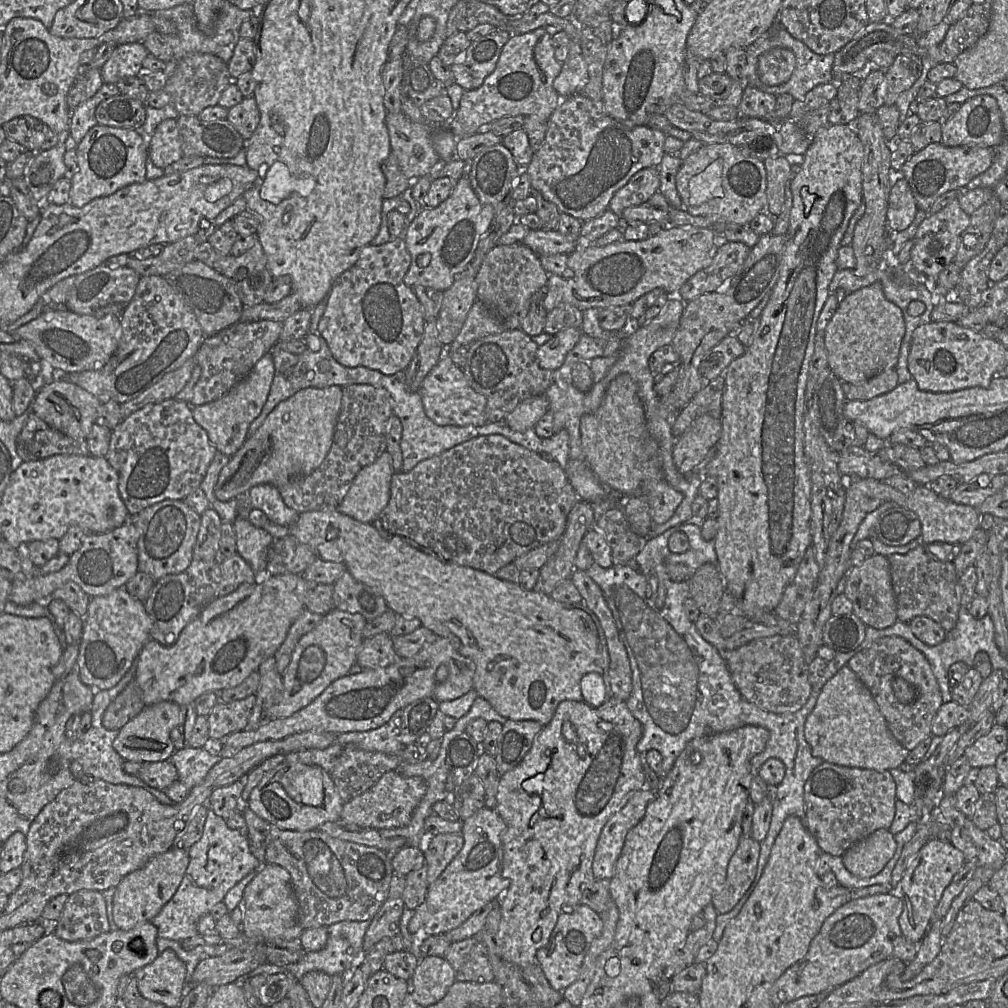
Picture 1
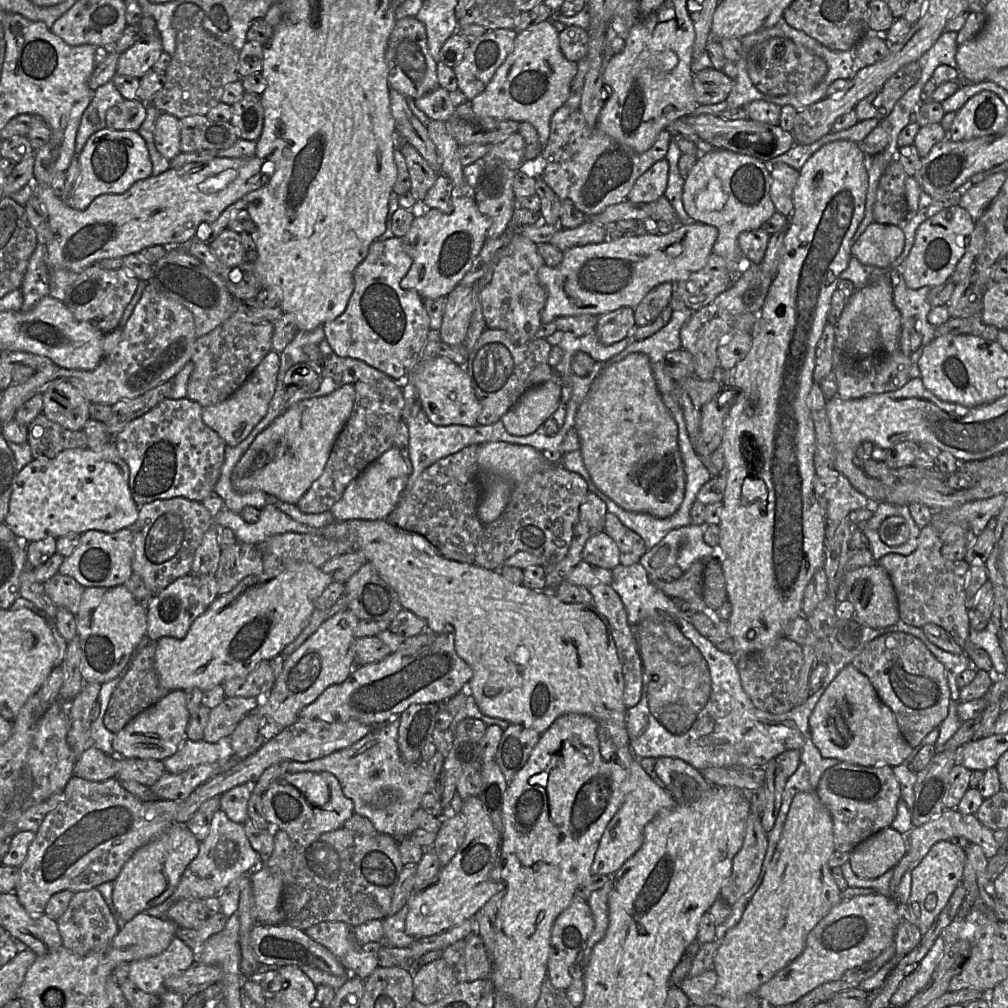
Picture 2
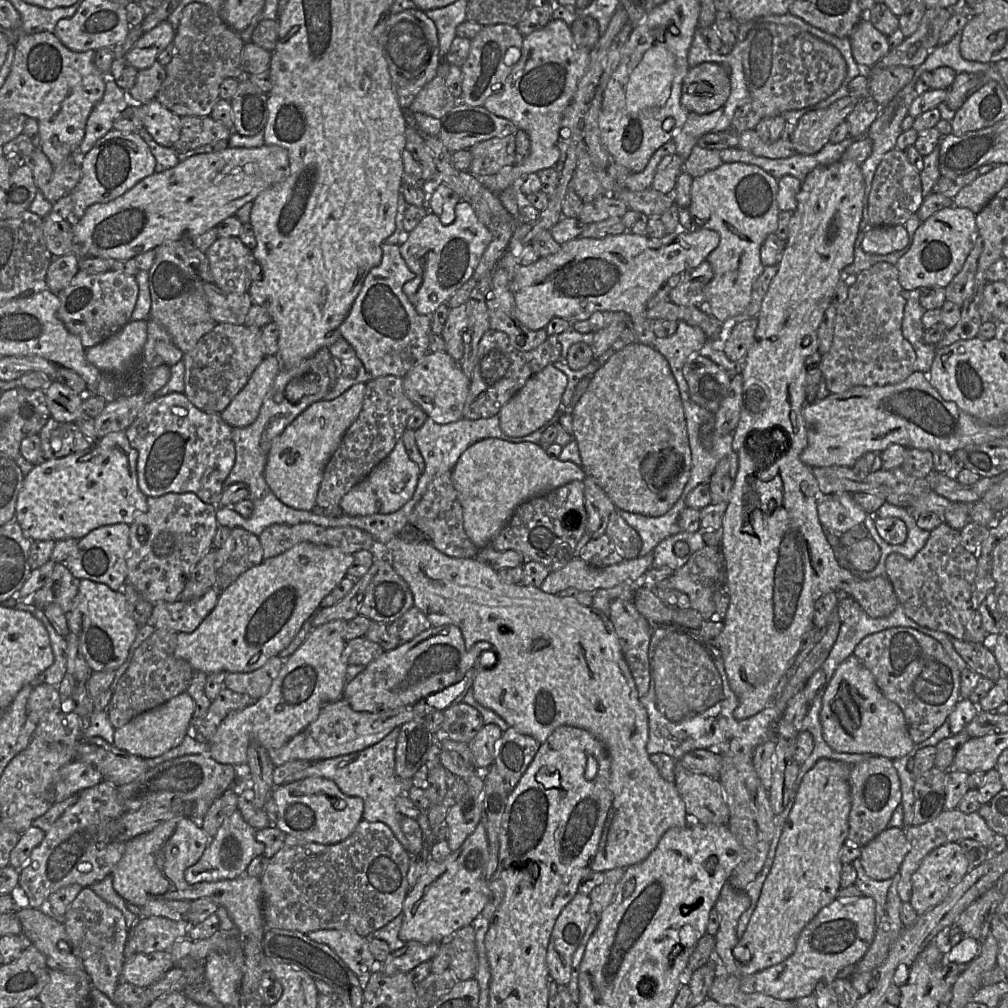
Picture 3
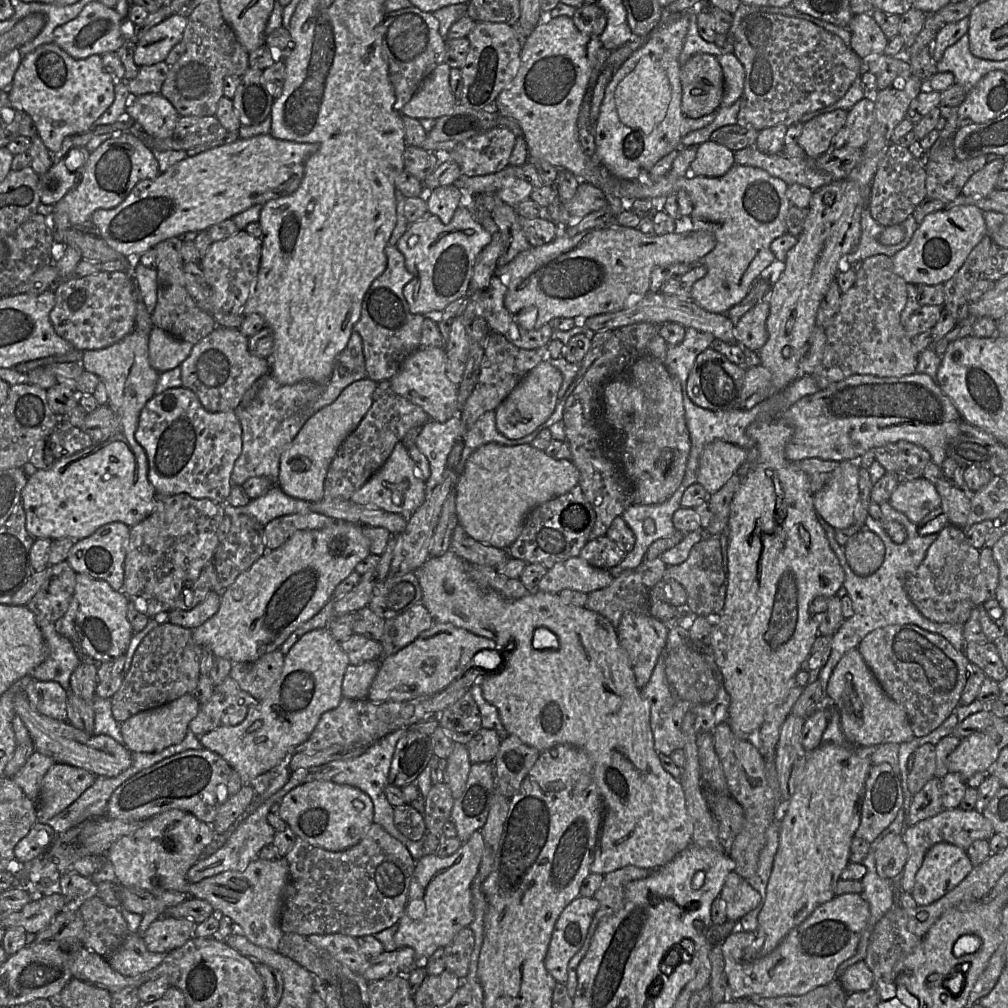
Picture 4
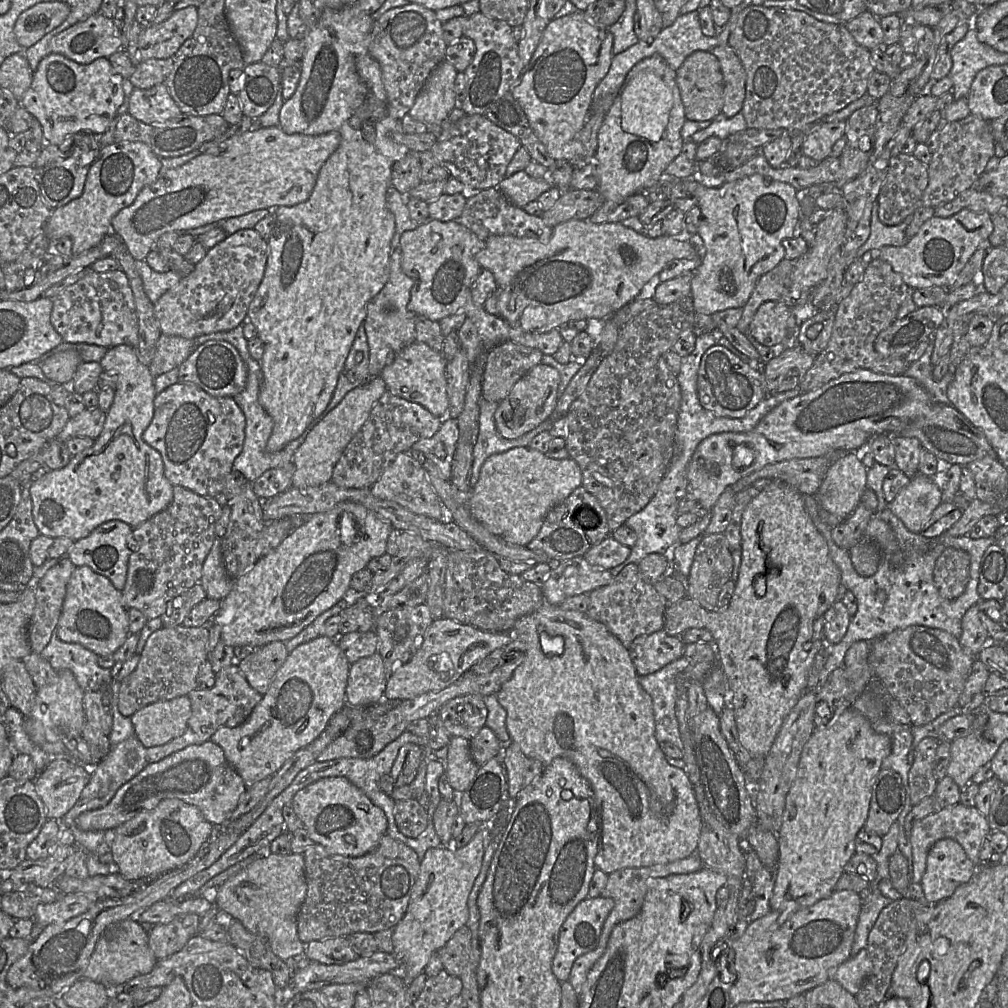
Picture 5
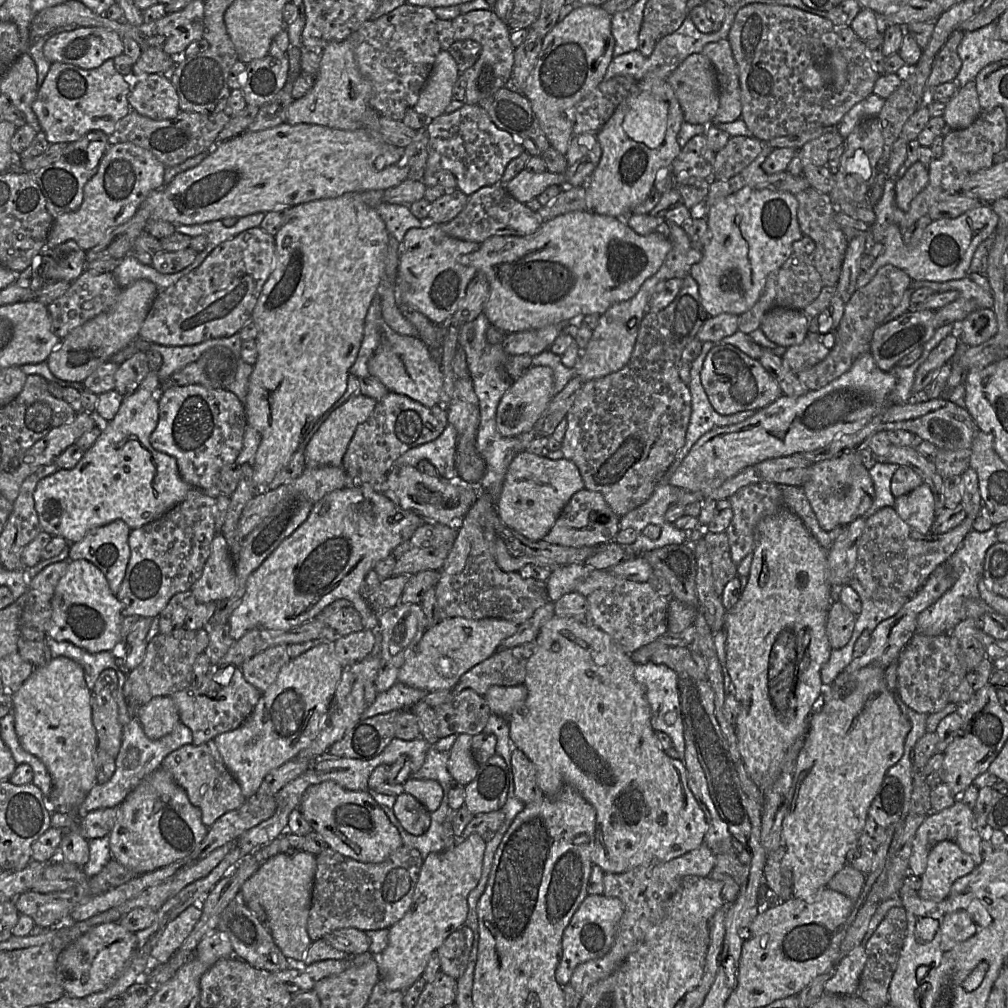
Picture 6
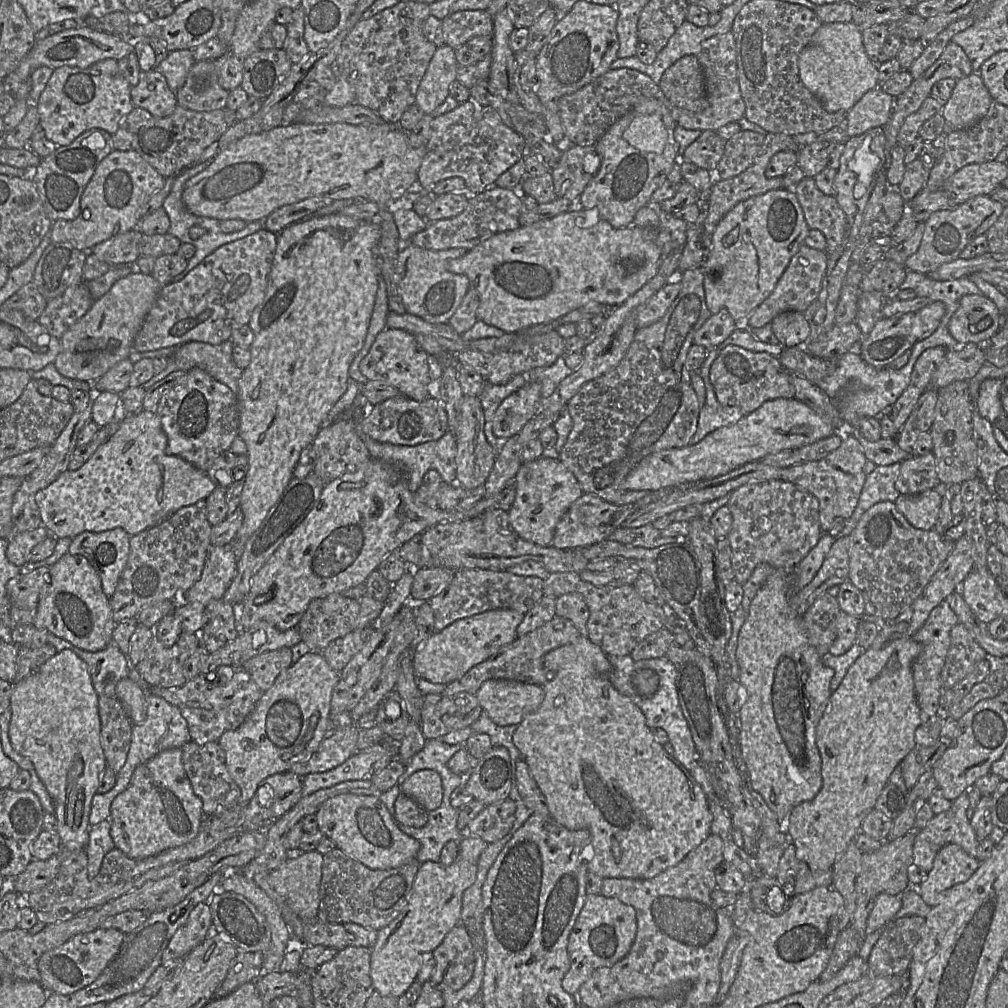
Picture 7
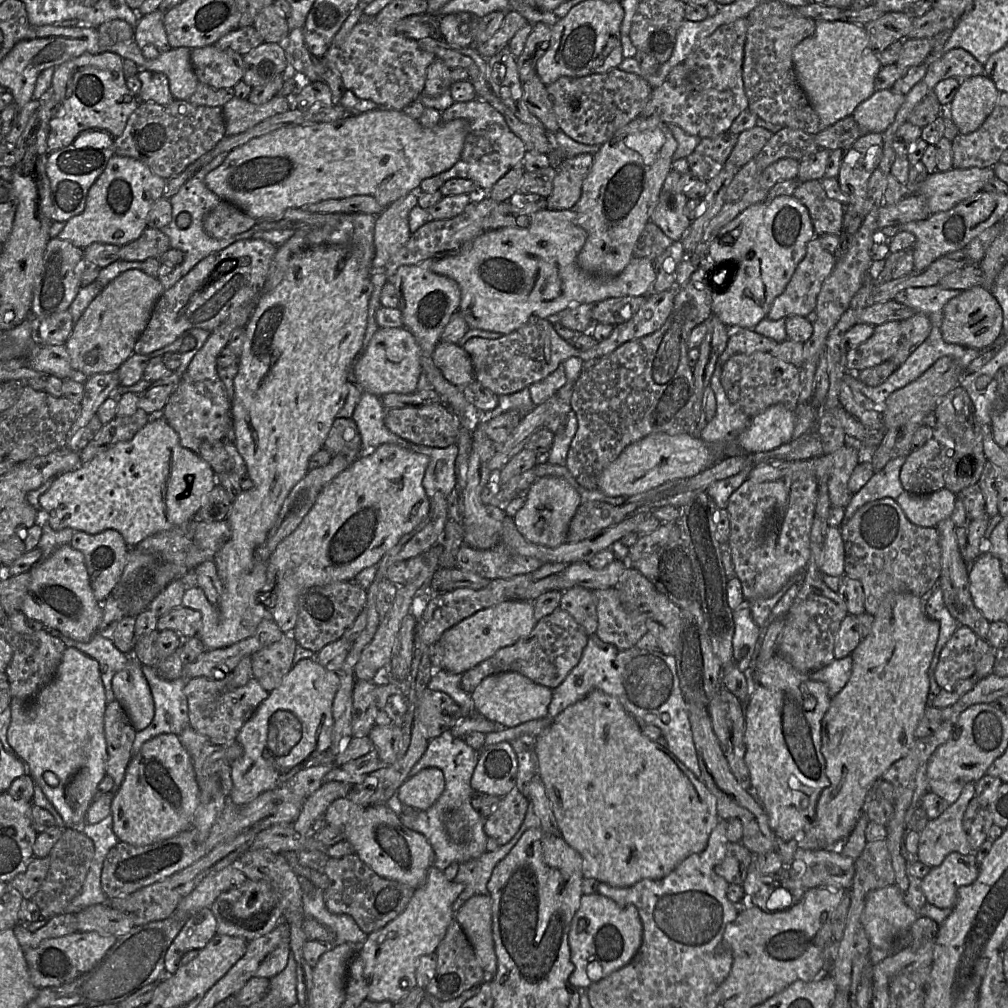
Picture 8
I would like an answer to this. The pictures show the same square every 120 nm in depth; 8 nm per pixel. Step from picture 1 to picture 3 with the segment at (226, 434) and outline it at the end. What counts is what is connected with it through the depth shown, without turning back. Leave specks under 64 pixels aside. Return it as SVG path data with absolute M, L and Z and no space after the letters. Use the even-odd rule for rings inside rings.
M265 356L244 388L220 413L223 421L232 428L243 428L251 425L258 417L264 398L272 388L279 371L280 360L278 356Z

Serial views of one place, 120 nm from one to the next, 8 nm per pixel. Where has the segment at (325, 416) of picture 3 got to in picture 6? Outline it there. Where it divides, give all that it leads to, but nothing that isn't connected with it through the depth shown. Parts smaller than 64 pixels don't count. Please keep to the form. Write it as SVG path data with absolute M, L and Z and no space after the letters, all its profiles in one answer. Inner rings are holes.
M356 393L331 412L304 448L306 467L342 466L344 454L356 428L369 418L377 403L373 398Z

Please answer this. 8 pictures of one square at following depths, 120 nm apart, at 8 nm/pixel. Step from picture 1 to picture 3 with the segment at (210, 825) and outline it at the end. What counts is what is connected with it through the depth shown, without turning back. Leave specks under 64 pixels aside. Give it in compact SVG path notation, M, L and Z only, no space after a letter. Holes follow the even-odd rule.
M236 810L228 816L218 829L216 835L211 838L201 858L184 872L185 881L189 884L199 882L215 882L229 880L246 873L251 861L263 855L265 846L255 839L256 830L251 827Z

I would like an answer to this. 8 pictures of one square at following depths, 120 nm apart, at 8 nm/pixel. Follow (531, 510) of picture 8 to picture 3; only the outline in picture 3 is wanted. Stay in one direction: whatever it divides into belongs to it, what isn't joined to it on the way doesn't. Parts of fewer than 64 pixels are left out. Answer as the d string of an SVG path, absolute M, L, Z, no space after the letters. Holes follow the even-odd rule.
M497 438L483 439L470 446L452 470L452 482L463 509L464 530L478 548L490 546L490 542L506 526L516 508L523 502L543 496L569 482L583 481L585 477L582 467L571 461L551 458L539 444L512 443Z

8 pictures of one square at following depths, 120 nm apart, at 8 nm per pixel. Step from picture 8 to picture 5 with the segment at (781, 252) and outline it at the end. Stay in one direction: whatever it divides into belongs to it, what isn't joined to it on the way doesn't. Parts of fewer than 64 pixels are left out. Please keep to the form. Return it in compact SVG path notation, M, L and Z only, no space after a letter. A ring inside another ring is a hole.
M754 174L719 186L705 186L698 182L695 197L702 213L694 242L697 253L702 252L702 262L694 270L691 281L695 311L712 315L728 308L744 307L760 277L784 259L782 240L798 233L799 191L788 183Z

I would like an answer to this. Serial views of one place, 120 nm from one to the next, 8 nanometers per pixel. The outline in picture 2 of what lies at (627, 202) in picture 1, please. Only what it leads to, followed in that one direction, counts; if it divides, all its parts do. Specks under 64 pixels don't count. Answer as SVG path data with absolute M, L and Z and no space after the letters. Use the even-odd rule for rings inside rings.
M664 158L654 163L634 183L627 200L651 203L664 195L669 174L669 162Z

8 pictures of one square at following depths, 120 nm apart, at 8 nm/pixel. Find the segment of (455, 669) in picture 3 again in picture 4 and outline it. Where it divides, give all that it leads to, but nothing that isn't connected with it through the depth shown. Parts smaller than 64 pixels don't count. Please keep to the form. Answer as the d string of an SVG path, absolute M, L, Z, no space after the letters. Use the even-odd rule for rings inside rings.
M434 622L413 642L379 661L367 699L373 703L404 702L437 694L463 675L475 654L484 649L497 650L497 644L451 623Z

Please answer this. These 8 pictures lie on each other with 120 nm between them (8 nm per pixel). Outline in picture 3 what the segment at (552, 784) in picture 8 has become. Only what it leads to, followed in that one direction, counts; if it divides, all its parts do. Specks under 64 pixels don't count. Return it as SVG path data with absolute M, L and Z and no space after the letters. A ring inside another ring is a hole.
M403 529L399 535L393 537L385 546L389 552L389 561L394 570L407 582L412 591L414 606L422 611L432 626L442 626L444 624L458 626L462 631L466 649L470 649L479 641L487 641L493 645L493 650L496 652L498 658L497 662L491 668L478 666L471 686L474 691L474 698L479 704L496 712L510 727L515 728L522 734L533 737L539 744L544 743L557 727L568 725L587 730L607 749L611 761L609 788L612 792L613 800L607 814L595 858L591 864L591 870L593 872L604 873L614 868L627 868L644 861L655 849L661 837L668 829L684 827L692 822L692 818L688 816L685 810L685 804L675 784L662 778L646 751L646 744L649 738L647 711L640 702L640 696L638 695L634 678L624 658L614 625L604 612L592 606L582 605L571 597L560 597L558 594L546 593L539 587L527 586L522 583L512 584L505 582L491 566L476 558L456 558L448 556L439 551L431 541L422 534L420 537L413 537L407 535Z

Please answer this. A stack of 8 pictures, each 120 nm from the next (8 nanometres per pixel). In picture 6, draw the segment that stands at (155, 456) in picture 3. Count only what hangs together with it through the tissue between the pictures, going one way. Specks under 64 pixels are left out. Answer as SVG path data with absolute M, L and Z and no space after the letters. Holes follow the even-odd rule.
M202 385L172 387L158 393L158 424L150 436L152 447L177 460L182 479L194 489L215 489L220 470L236 461L247 426L243 403L232 392Z

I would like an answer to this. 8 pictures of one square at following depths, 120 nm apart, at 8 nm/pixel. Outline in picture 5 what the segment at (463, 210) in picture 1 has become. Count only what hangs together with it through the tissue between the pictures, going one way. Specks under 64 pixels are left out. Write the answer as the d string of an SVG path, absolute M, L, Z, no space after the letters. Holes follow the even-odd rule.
M428 219L414 230L405 231L400 238L401 267L413 279L408 311L431 321L464 312L477 327L478 335L487 352L496 345L510 340L510 325L500 316L487 313L483 306L473 302L471 287L481 266L475 255L486 248L486 242L457 220L442 222Z

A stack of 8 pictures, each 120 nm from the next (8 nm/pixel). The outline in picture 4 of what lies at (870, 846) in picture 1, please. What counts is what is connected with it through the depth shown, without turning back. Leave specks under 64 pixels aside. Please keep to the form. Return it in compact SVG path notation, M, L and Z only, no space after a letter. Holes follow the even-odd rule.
M901 834L884 836L873 850L877 874L882 879L895 879L903 872L908 849Z

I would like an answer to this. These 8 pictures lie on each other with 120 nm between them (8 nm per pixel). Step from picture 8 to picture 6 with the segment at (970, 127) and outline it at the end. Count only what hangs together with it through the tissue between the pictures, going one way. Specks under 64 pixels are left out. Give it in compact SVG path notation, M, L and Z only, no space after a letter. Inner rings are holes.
M974 80L959 86L956 93L946 102L943 119L950 129L963 129L971 125L981 111Z

